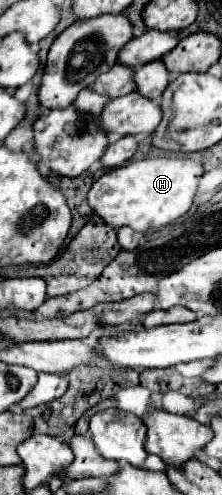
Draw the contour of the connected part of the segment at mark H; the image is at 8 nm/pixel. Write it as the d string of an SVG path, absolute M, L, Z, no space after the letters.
M144 157L140 161L130 161L122 167L108 169L98 181L94 181L88 193L88 203L92 211L110 227L120 229L128 225L134 231L144 233L176 221L192 207L202 173L202 161L192 157Z

